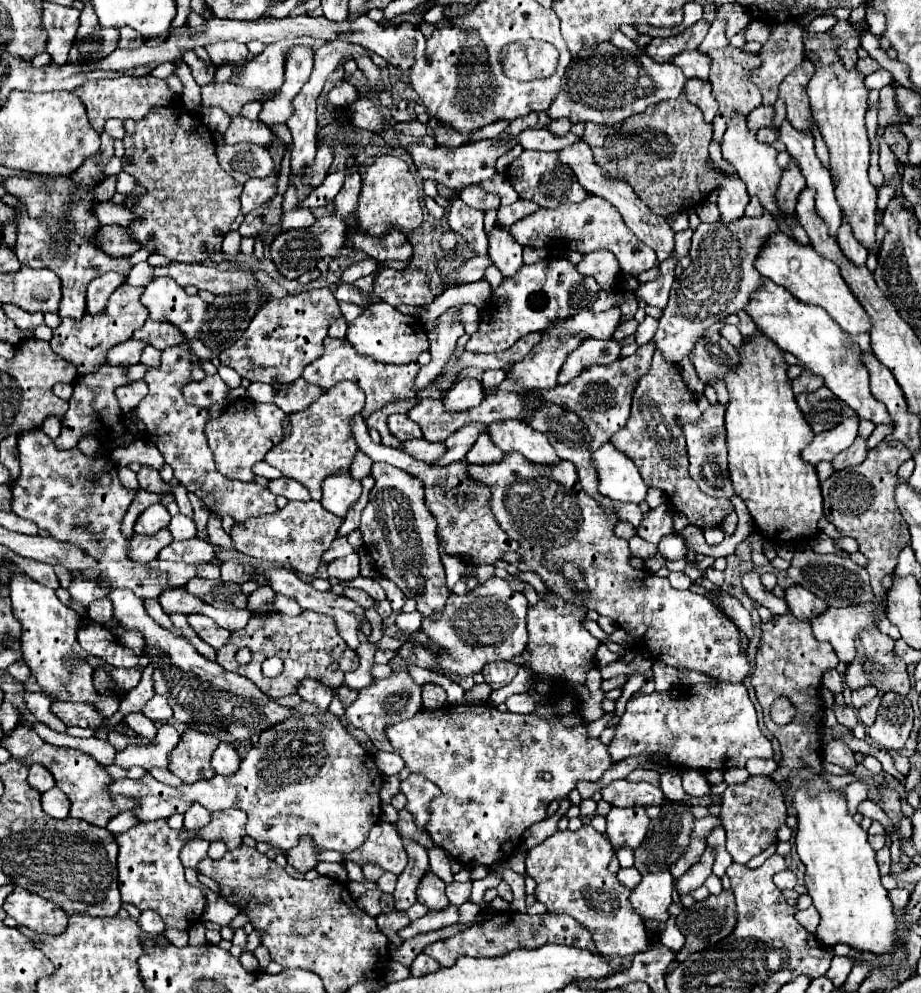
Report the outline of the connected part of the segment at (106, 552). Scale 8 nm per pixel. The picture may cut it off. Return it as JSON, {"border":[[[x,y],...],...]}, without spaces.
{"border":[[[40,429],[18,435],[18,459],[20,459],[20,477],[12,485],[12,511],[18,517],[34,521],[38,525],[38,529],[50,531],[52,537],[56,537],[58,541],[72,543],[74,547],[82,549],[86,555],[96,559],[96,567],[74,573],[74,579],[68,587],[74,601],[88,607],[90,601],[106,597],[110,587],[112,589],[126,587],[126,589],[134,591],[134,595],[140,599],[158,599],[158,595],[164,589],[184,587],[190,581],[190,577],[196,575],[198,565],[182,565],[182,563],[172,563],[172,561],[160,561],[160,565],[140,565],[128,557],[130,537],[124,537],[120,527],[122,527],[122,519],[134,499],[134,491],[128,491],[120,485],[118,467],[112,459],[88,457],[78,447],[60,451],[54,447],[54,441],[50,437],[46,437],[46,433],[42,433]]]}

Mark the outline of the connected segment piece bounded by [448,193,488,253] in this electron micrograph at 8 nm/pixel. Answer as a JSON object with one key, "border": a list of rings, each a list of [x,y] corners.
{"border":[[[458,193],[452,195],[448,223],[450,223],[452,231],[460,233],[470,243],[470,249],[474,249],[476,253],[488,251],[488,245],[486,245],[488,239],[484,233],[484,213],[478,209],[472,209],[464,201],[460,201]]]}

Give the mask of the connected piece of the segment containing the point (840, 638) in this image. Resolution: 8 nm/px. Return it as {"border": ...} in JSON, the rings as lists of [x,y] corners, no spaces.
{"border":[[[862,603],[862,605],[850,605],[850,607],[830,607],[822,615],[812,619],[812,629],[814,637],[818,641],[828,641],[840,661],[850,663],[856,657],[854,649],[854,637],[858,635],[860,629],[866,627],[876,627],[878,617],[884,615],[886,609],[874,609],[872,603]]]}

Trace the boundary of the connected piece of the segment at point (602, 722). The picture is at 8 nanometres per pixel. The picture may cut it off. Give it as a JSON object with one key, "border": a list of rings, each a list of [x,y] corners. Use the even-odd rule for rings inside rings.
{"border":[[[615,712],[606,713],[602,719],[591,722],[588,725],[587,738],[599,738],[603,730],[607,727],[608,722],[614,717]]]}

